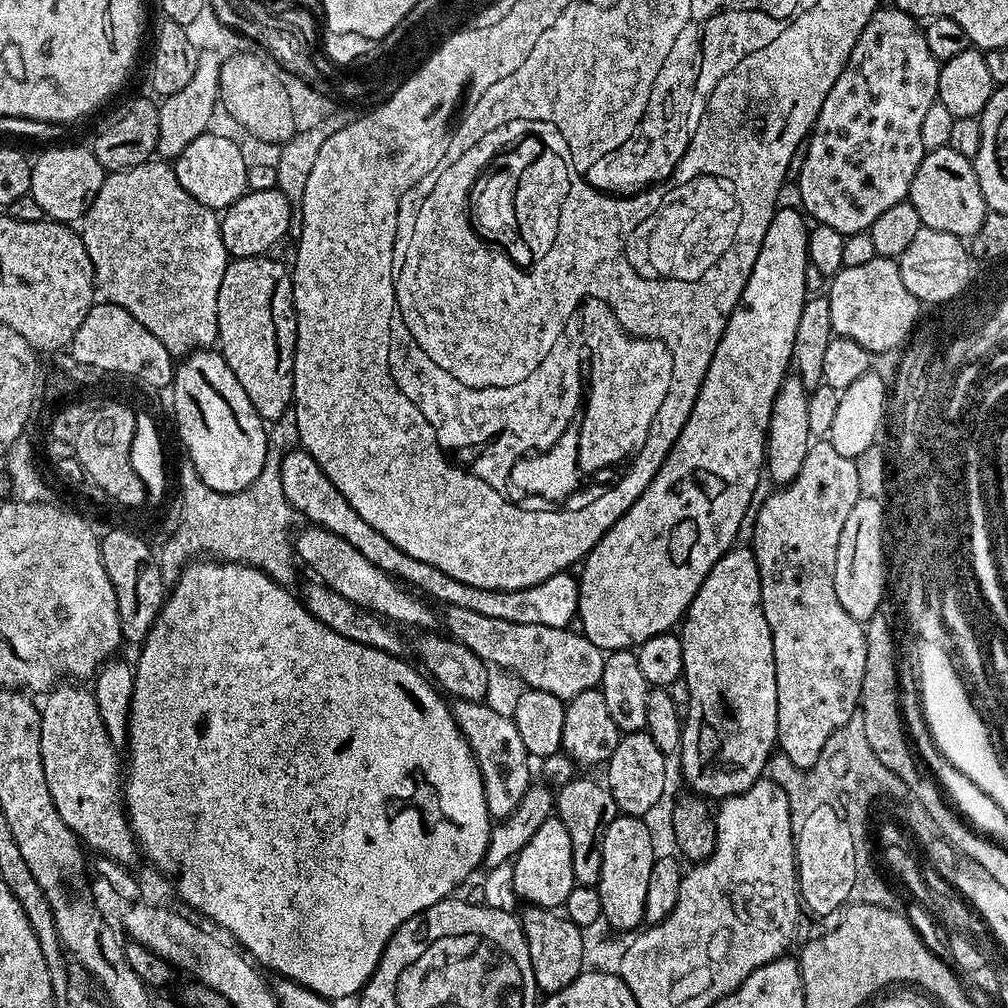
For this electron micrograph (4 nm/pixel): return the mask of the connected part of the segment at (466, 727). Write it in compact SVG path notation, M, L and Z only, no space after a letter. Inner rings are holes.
M453 699L450 707L460 732L466 738L472 753L476 755L478 770L482 774L488 815L493 821L505 820L526 794L528 785L533 783L534 776L528 769L530 757L522 737L518 735L518 726L514 726L507 711L499 712L491 708L488 702L464 701Z

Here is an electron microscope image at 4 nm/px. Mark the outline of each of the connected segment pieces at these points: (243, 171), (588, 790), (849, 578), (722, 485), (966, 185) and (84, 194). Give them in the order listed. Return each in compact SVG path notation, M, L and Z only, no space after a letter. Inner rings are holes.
M206 131L174 161L176 177L178 182L195 200L202 206L213 210L223 210L228 208L238 198L242 198L245 192L249 191L248 175L250 169L248 163L242 158L242 150L230 142L230 138L218 138L218 134Z
M575 778L558 788L554 796L554 812L570 833L570 850L574 853L574 878L582 888L595 888L602 874L602 838L610 822L618 814L611 790L599 780Z
M861 496L860 500L854 506L854 510L850 510L850 518L846 518L846 526L842 526L842 538L838 538L838 562L834 570L834 590L838 590L838 602L842 602L842 610L846 610L846 614L850 614L856 621L866 624L877 613L881 611L880 599L884 596L884 558L886 559L886 504L879 496Z
M777 207L774 218L770 218L770 226L766 226L766 238L762 238L762 246L758 250L754 270L750 270L750 278L742 290L740 300L734 306L734 310L726 322L726 330L714 350L714 358L710 358L706 378L702 382L702 386L698 390L698 398L694 402L694 410L690 410L690 418L686 418L686 426L682 426L682 434L678 434L678 442L674 442L674 446L670 450L666 462L662 462L658 474L654 474L654 482L650 482L650 486L646 486L646 490L642 490L638 502L634 502L630 506L630 510L626 510L626 514L622 514L622 518L618 518L618 522L614 522L614 526L610 526L610 530L606 530L603 538L586 553L582 561L584 569L578 572L580 581L578 624L584 636L590 638L590 642L594 642L594 646L604 649L605 653L635 649L649 640L651 636L657 636L660 632L675 629L681 623L688 607L691 606L692 599L698 594L703 580L710 574L711 567L722 558L728 549L737 543L742 531L740 523L743 522L744 515L747 514L748 507L752 504L752 495L755 494L756 487L760 484L760 472L762 476L766 468L766 445L772 407L784 377L789 375L790 369L793 367L792 351L794 350L794 340L798 334L798 320L802 318L804 301L810 295L810 289L808 289L808 276L810 277L808 262L809 231L809 221L799 207Z
M949 147L925 151L918 166L918 174L914 174L914 182L908 191L908 200L914 210L918 210L923 227L942 230L961 238L972 237L990 211L978 186L973 161L962 158L962 154L954 154L954 150Z
M87 147L52 148L32 164L30 195L42 206L45 217L57 222L80 222L94 202L106 173L98 158Z

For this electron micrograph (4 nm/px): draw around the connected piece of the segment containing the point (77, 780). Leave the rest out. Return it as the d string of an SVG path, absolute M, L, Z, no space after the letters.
M61 682L51 689L43 697L40 708L40 745L42 746L42 770L46 770L46 786L50 786L50 798L54 798L54 810L66 822L66 826L77 838L79 838L89 849L93 848L94 853L106 859L114 859L125 866L132 866L138 857L138 845L136 835L132 832L132 826L128 823L128 814L124 807L124 797L122 795L122 760L118 757L118 749L110 742L110 734L106 734L106 726L102 726L102 714L98 714L98 702L92 697L91 691L80 682Z

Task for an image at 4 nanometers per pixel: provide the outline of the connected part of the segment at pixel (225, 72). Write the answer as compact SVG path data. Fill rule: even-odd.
M236 52L229 60L227 57L221 63L219 103L224 104L226 110L230 110L230 114L234 114L234 118L238 118L238 122L242 122L242 126L246 130L250 130L250 134L254 134L254 138L262 138L262 142L266 146L272 146L272 144L279 146L285 144L291 136L297 133L292 113L292 94L289 88L282 86L277 69L272 69L263 60L265 57L260 56L255 56L252 52Z

